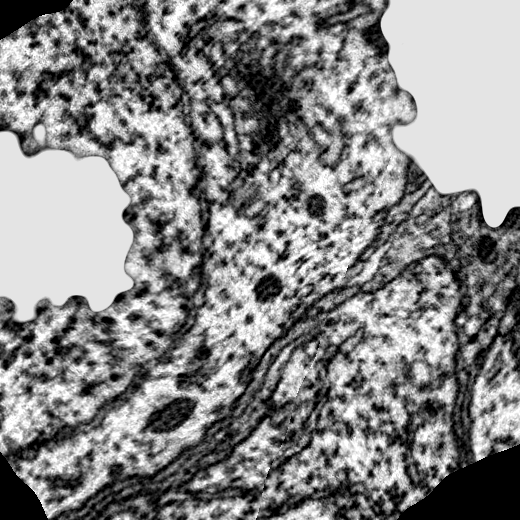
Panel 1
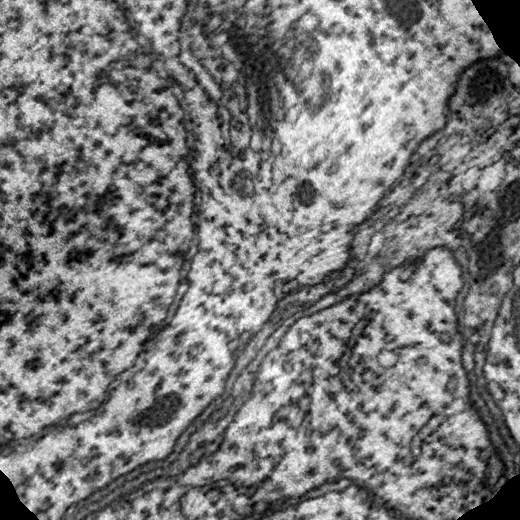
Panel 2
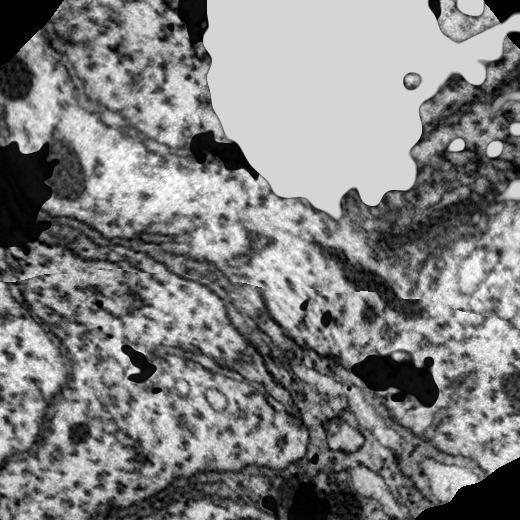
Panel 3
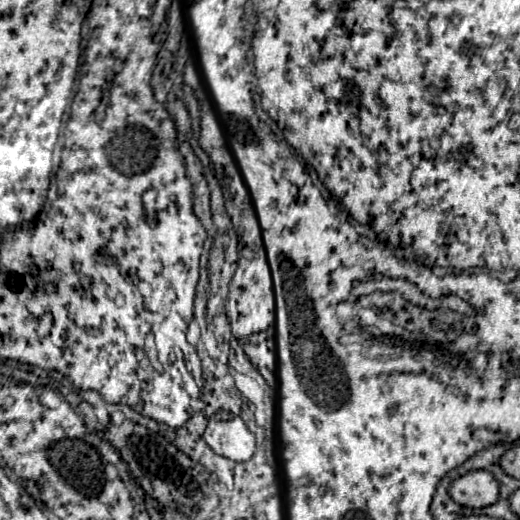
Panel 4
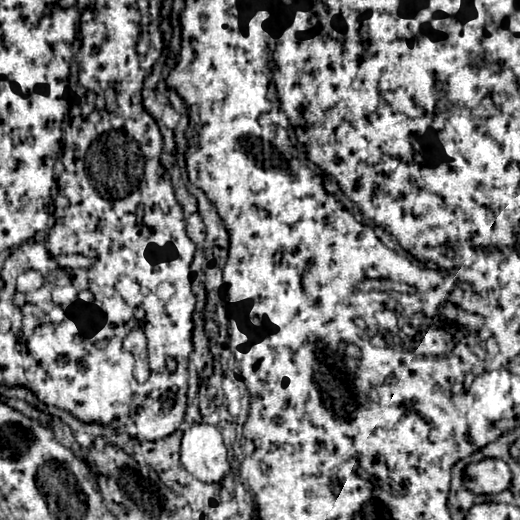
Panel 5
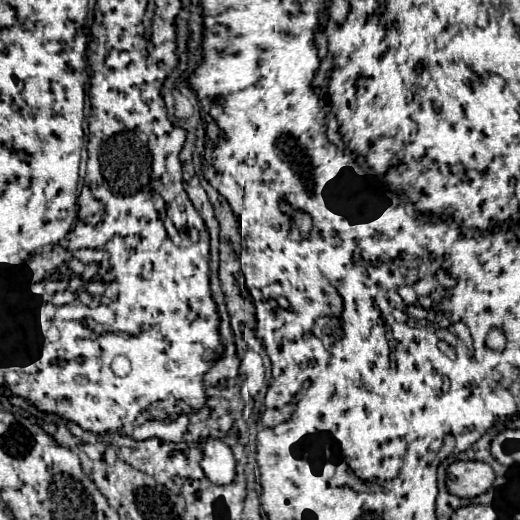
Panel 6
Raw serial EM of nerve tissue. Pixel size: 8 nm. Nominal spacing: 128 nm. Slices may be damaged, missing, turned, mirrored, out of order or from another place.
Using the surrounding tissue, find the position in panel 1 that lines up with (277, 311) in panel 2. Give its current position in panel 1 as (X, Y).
(277, 332)

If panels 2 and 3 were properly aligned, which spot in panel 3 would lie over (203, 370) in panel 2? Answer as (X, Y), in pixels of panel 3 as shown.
(120, 219)

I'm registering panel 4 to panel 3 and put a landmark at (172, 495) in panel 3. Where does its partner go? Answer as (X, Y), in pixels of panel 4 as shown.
(40, 372)

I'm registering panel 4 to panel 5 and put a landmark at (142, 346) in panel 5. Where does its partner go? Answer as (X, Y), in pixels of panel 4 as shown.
(161, 338)

